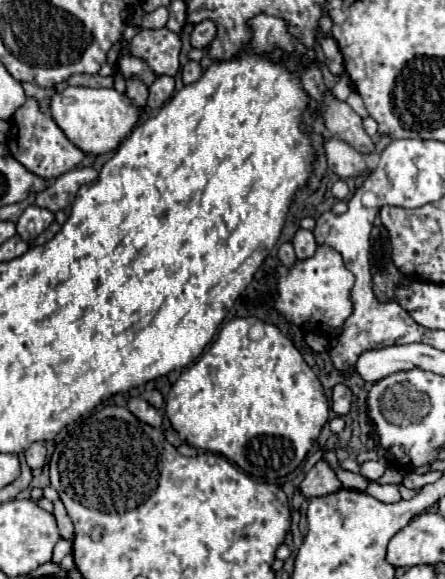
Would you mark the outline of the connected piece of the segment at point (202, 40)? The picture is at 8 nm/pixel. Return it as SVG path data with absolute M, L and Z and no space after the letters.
M202 20L202 22L194 24L190 42L192 42L194 48L204 50L204 48L208 48L208 46L212 44L214 36L216 36L216 26L214 26L214 22L212 22L212 20Z

